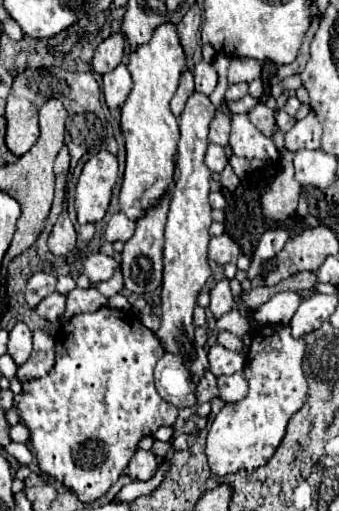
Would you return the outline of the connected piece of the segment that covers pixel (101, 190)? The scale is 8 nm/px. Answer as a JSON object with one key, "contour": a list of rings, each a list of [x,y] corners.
{"contour":[[[100,150],[84,164],[76,184],[76,214],[80,224],[104,218],[116,182],[118,158],[108,150]]]}

